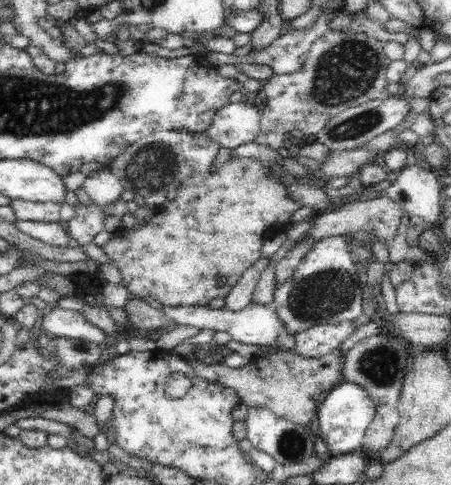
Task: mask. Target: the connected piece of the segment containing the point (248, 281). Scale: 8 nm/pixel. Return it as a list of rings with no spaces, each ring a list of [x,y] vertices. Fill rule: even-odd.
[[[260,256],[255,265],[251,265],[248,271],[245,271],[237,286],[225,297],[225,308],[237,311],[244,309],[252,303],[252,295],[260,281],[261,275],[267,266],[270,265],[270,259]]]

